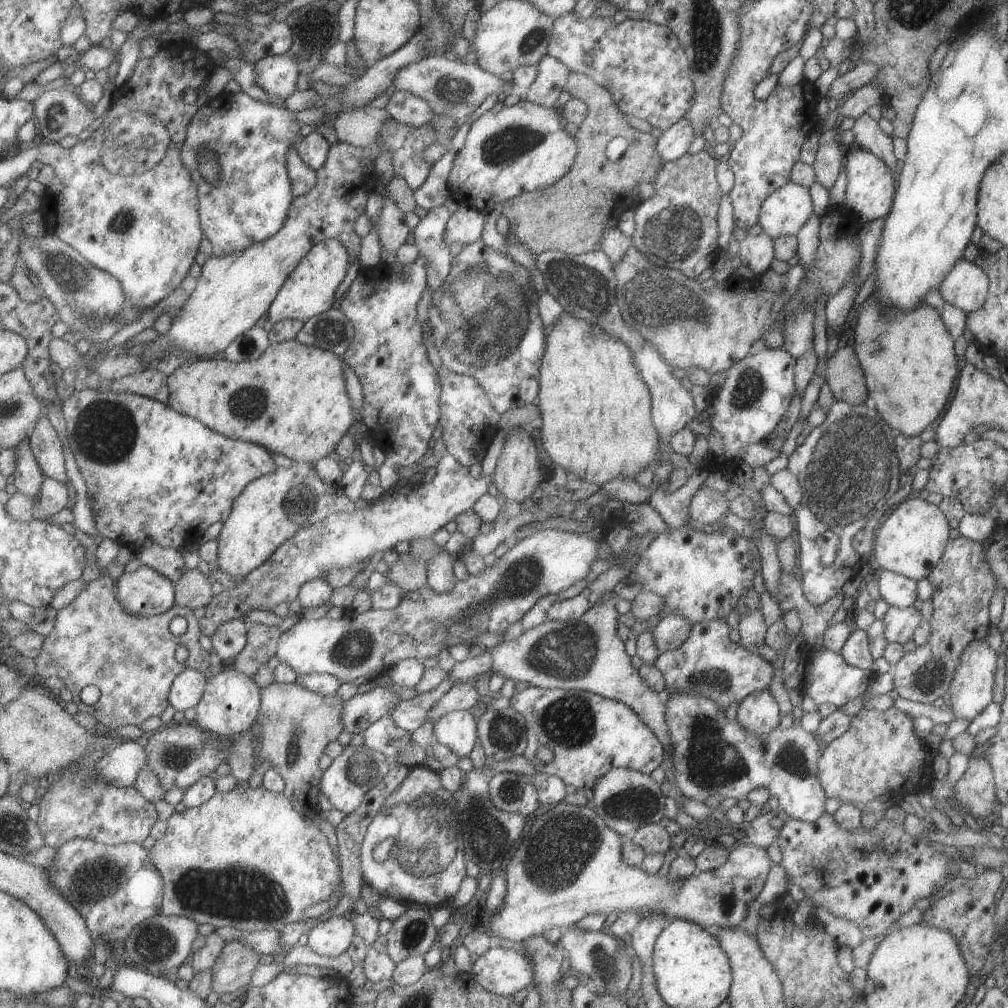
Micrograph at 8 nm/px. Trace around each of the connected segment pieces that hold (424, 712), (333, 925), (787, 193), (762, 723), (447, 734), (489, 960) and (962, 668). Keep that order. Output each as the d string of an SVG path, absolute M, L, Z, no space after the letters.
M449 675L435 690L417 694L412 699L399 702L392 711L394 721L407 732L415 732L428 718L428 711L447 694L459 681Z
M346 916L329 917L308 934L309 948L321 956L336 957L349 950L355 936L355 923Z
M791 181L774 190L761 203L758 223L769 238L795 235L812 213L809 189Z
M767 691L748 694L738 704L736 721L752 735L764 735L776 729L780 712L773 695Z
M468 709L444 715L436 724L435 735L459 756L467 756L480 741L477 720Z
M494 945L472 966L471 974L489 992L512 995L534 984L536 976L529 954Z
M984 639L969 641L969 644L961 651L945 698L956 718L964 718L970 722L991 702L996 656L996 652Z

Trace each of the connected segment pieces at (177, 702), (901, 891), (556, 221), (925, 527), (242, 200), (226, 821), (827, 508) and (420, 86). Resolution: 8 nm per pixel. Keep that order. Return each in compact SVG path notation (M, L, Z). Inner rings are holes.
M185 669L173 683L169 693L170 704L183 712L196 707L207 690L209 676L197 669Z
M823 813L817 821L812 823L799 819L787 819L779 829L775 842L782 852L782 859L779 864L773 864L769 869L763 888L748 906L740 926L747 934L755 934L757 921L761 918L758 914L760 907L773 902L787 891L787 877L791 884L796 884L804 891L805 897L811 898L812 910L822 906L833 916L849 920L858 928L863 940L881 934L901 914L912 908L918 898L931 897L933 891L944 883L945 877L949 874L947 862L952 861L931 849L930 844L935 843L937 838L926 834L915 838L903 831L902 824L886 821L883 818L876 818L874 823L874 829L867 832L863 827L846 831L833 820L833 815L828 813Z
M572 72L566 90L572 97L581 99L587 109L575 134L578 155L573 168L549 188L523 192L501 203L501 214L508 220L508 231L512 231L520 243L534 254L561 251L568 255L580 255L599 250L601 233L615 227L623 210L636 206L638 198L632 188L639 182L650 183L663 163L654 149L656 138L624 122L612 96L602 86L583 73ZM612 138L626 140L623 158L629 160L629 166L619 168L617 164L611 165L605 156L605 145Z
M920 497L905 498L892 509L881 524L872 543L871 563L884 571L902 574L916 582L927 578L943 554L949 539L947 532L947 519L937 505Z
M223 92L203 106L188 128L188 140L182 150L182 159L191 167L192 177L200 186L200 217L206 238L212 244L212 254L221 256L249 248L256 242L274 237L283 228L296 197L293 194L292 179L289 178L289 144L299 137L302 123L293 120L293 112L286 108L263 104L246 93ZM208 149L222 167L222 175L216 181L208 181L199 170L200 151Z
M262 785L237 792L237 790L228 793L218 791L218 793L209 802L198 807L188 807L181 813L174 812L168 819L168 833L165 838L156 841L149 850L152 861L157 865L165 879L164 901L162 912L165 915L177 915L178 917L187 917L196 920L200 924L211 924L215 928L220 926L230 926L231 928L241 929L245 932L256 933L275 929L282 931L288 924L305 920L305 908L310 904L317 904L322 900L327 900L337 884L342 881L342 868L339 864L338 855L335 856L327 834L315 827L313 822L309 821L296 809L296 806L287 798L284 792L274 793L268 791Z
M835 401L828 408L822 424L813 427L805 437L802 445L796 446L788 457L787 470L797 478L800 489L800 503L793 509L797 540L799 541L799 579L803 596L813 606L819 606L831 596L841 591L847 580L857 576L863 565L863 559L851 547L851 538L872 515L882 514L888 502L899 488L898 458L894 445L894 437L887 423L874 409L865 405L850 405L843 401ZM825 530L831 530L839 538L838 550L834 562L825 567L819 561L819 548L815 538Z
M447 55L431 56L404 66L396 72L394 86L420 96L429 104L435 115L449 115L459 120L465 120L473 114L491 94L502 99L518 92L521 100L527 100L527 90L519 89L513 81L503 80L477 63L467 64L455 56Z

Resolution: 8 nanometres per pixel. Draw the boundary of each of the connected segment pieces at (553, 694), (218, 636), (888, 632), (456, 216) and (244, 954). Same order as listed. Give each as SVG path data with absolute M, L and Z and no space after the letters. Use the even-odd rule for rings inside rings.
M529 686L516 692L509 700L526 718L528 747L524 752L541 773L562 778L566 784L572 784L577 790L592 790L596 780L608 770L623 767L649 775L661 765L663 747L657 737L645 726L645 723L625 703L603 698L601 695L579 689L548 689L545 687ZM547 746L553 750L555 758L545 762L537 758L539 748Z
M233 619L224 622L216 632L212 634L212 651L217 660L233 660L241 654L241 650L247 646L247 634L249 624L242 619Z
M889 605L882 621L884 624L884 637L887 643L907 642L913 634L913 630L921 622L921 613L914 607L899 608Z
M460 204L460 207L453 213L451 220L447 223L445 231L445 242L453 242L470 245L481 240L485 228L485 213L472 206Z
M228 941L212 968L214 992L235 992L251 985L259 964L260 954L244 942Z

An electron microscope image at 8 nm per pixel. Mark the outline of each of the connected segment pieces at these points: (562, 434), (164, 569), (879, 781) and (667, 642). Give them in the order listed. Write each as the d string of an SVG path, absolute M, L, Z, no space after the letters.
M566 312L566 316L561 319L555 327L548 330L547 350L544 356L540 376L540 398L538 401L539 410L543 418L543 428L541 429L541 440L547 452L547 455L566 472L574 473L577 478L584 482L584 485L596 484L601 486L615 478L627 478L635 480L637 472L644 468L651 468L651 462L658 452L659 438L655 427L652 425L652 416L650 413L650 394L645 386L643 379L633 364L632 353L621 341L615 340L612 336L605 334L597 325L590 325L580 318Z
M153 545L138 551L141 565L154 568L159 574L170 578L175 584L184 577L187 571L185 554L176 548Z
M895 706L881 712L861 707L850 719L849 728L822 746L820 758L817 759L816 775L826 798L837 798L861 807L881 794L885 794L885 798L901 798L904 795L916 796L920 791L929 792L934 781L931 763L936 753L914 733L910 715Z
M665 615L652 630L653 642L659 653L677 648L689 634L691 624L680 616Z

